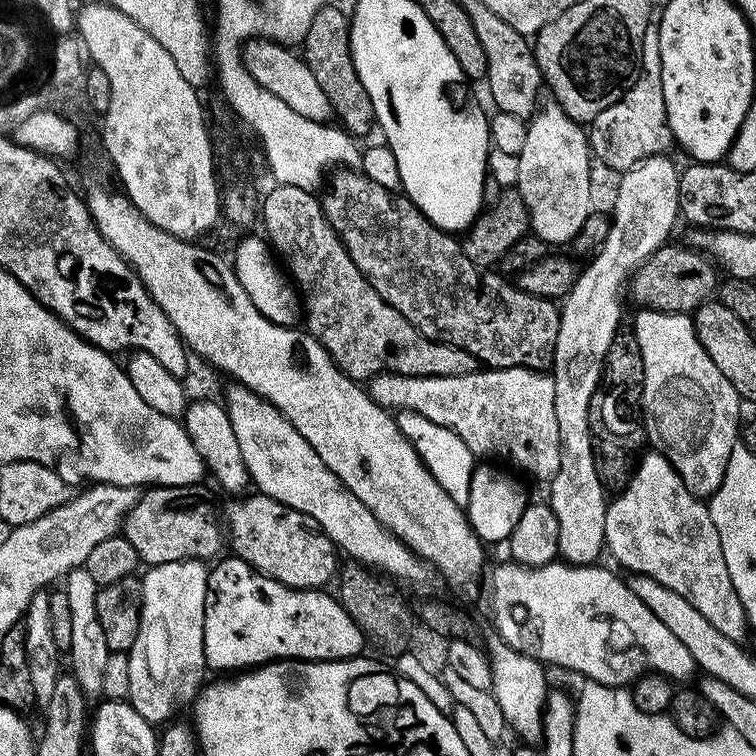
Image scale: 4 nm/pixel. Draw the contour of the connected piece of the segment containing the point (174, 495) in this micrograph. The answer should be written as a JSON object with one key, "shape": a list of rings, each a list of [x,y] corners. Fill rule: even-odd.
{"shape":[[[203,483],[152,486],[137,495],[136,504],[124,519],[122,534],[145,565],[183,560],[212,562],[221,555],[220,547],[225,547],[226,532],[218,515],[218,504],[216,508],[204,487]]]}

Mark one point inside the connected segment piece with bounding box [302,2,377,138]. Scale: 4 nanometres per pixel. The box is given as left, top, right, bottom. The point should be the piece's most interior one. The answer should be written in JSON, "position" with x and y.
{"position":[326,49]}

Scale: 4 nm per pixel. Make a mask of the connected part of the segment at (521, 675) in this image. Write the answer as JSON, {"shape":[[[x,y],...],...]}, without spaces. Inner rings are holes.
{"shape":[[[493,639],[492,645],[487,645],[486,651],[488,654],[488,664],[492,668],[492,693],[494,698],[498,698],[498,706],[502,706],[502,714],[506,718],[509,729],[514,733],[517,732],[521,736],[521,741],[536,742],[541,739],[544,730],[544,699],[547,698],[550,685],[548,680],[544,677],[546,672],[545,665],[541,664],[539,660],[533,656],[527,656],[525,652],[519,652],[505,644],[503,640]]]}

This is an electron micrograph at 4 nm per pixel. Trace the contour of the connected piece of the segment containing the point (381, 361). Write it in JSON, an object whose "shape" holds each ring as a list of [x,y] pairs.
{"shape":[[[280,182],[275,186],[277,188],[262,196],[263,235],[298,289],[302,316],[305,321],[308,319],[307,331],[351,380],[367,382],[382,372],[397,372],[400,376],[461,376],[477,371],[478,361],[466,349],[426,338],[413,324],[406,322],[394,306],[381,298],[370,282],[366,282],[362,270],[354,266],[354,258],[350,258],[334,226],[330,226],[321,197],[315,191],[299,188],[290,182]]]}

